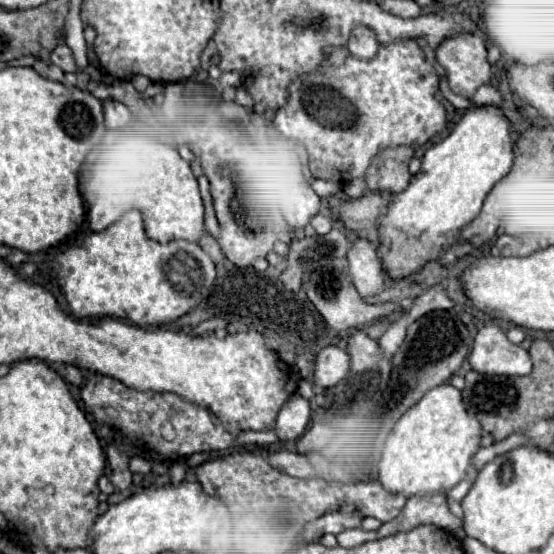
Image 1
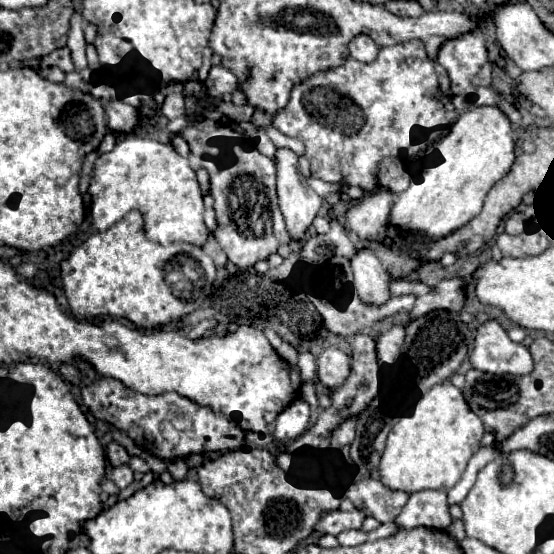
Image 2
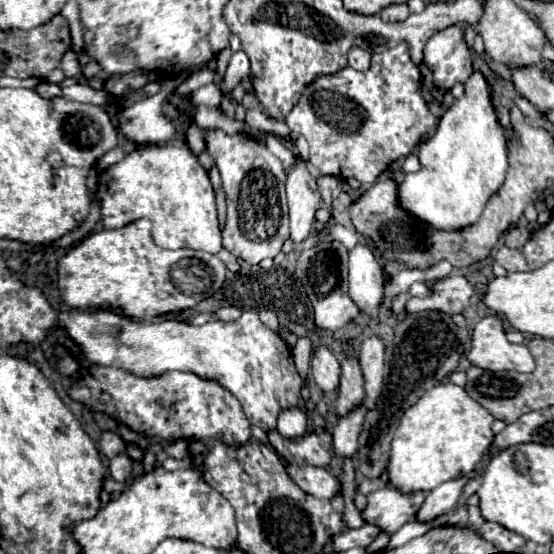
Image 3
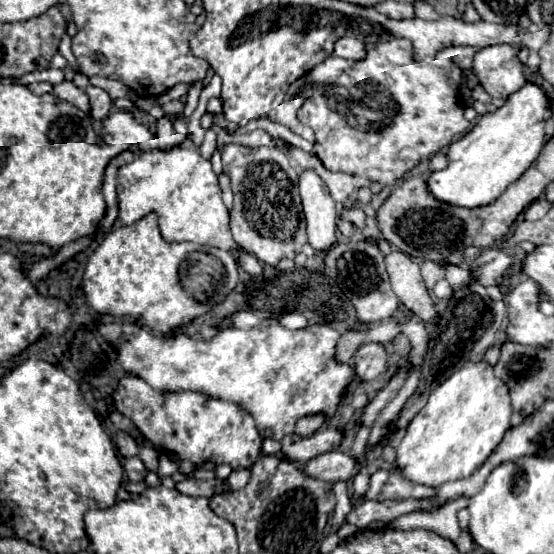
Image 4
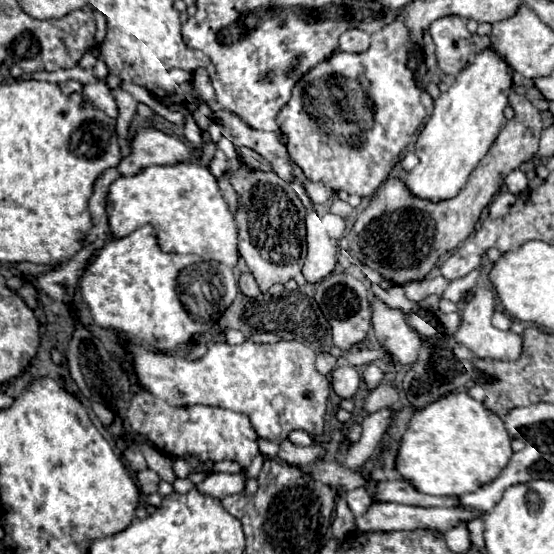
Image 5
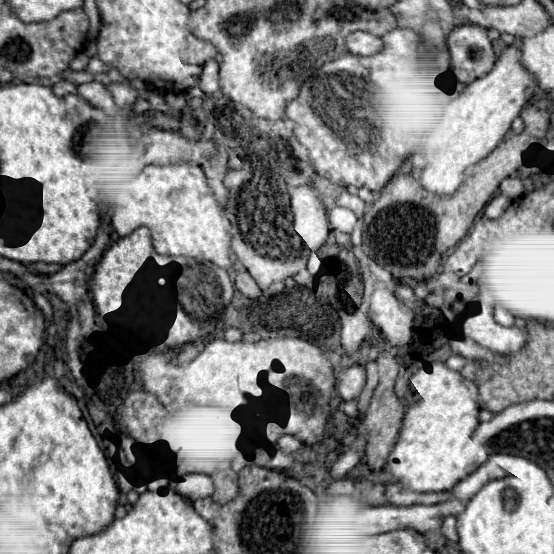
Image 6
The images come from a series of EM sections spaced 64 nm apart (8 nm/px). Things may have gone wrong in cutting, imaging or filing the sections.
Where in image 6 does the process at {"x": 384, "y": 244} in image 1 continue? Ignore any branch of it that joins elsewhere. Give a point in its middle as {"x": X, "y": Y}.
{"x": 472, "y": 127}

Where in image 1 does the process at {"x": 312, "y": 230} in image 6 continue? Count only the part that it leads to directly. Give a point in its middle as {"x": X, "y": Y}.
{"x": 298, "y": 202}

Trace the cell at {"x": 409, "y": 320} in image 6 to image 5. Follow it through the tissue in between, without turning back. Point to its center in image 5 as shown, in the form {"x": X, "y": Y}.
{"x": 389, "y": 323}

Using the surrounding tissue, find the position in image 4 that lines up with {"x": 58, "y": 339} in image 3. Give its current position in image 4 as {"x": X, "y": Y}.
{"x": 85, "y": 344}

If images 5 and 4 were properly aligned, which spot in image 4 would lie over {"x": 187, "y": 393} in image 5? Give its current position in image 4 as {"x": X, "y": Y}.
{"x": 184, "y": 381}

